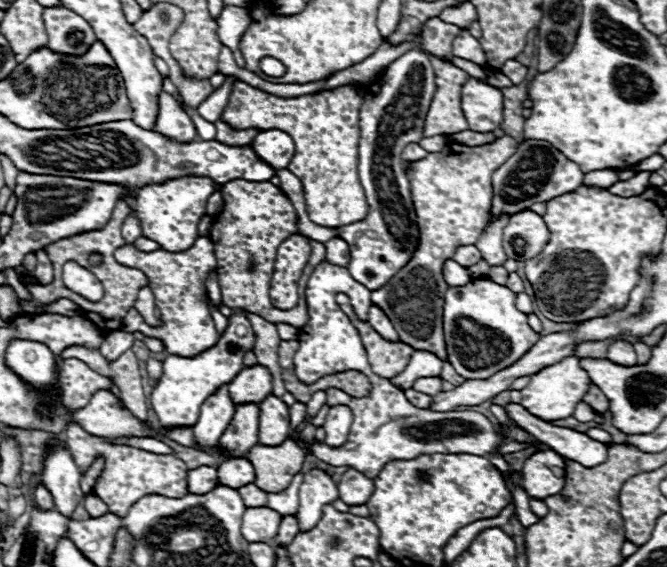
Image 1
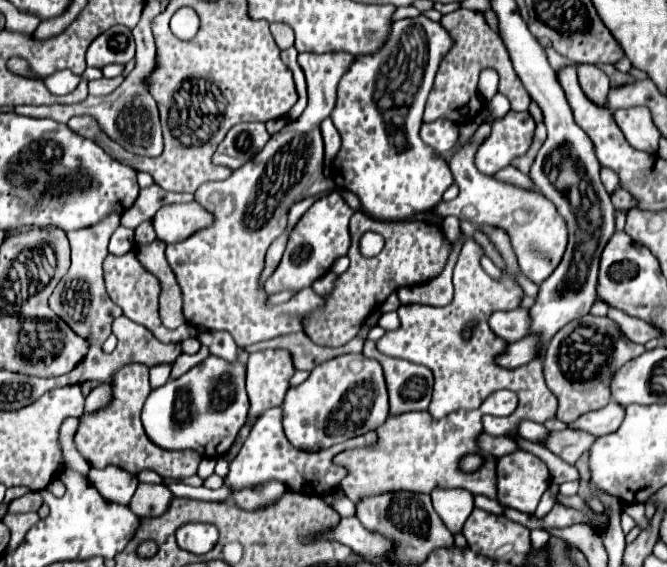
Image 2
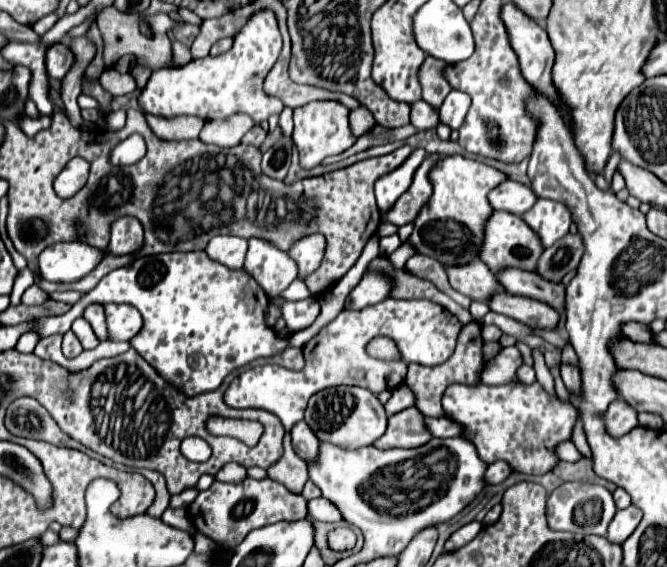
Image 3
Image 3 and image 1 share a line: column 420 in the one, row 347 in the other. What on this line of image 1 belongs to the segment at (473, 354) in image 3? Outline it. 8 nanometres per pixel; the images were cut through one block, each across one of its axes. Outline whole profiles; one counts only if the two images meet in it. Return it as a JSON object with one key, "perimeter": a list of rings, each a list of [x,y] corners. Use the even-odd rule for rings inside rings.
{"perimeter":[[[338,294],[336,296],[336,302],[346,312],[346,316],[352,320],[352,324],[358,328],[358,332],[362,336],[362,344],[364,344],[364,348],[368,352],[368,362],[370,362],[374,374],[378,374],[382,378],[392,378],[392,376],[400,374],[408,366],[414,348],[410,348],[408,344],[404,344],[400,340],[398,342],[384,340],[370,326],[370,322],[362,322],[354,314],[354,308],[352,308],[350,298],[346,294]]]}

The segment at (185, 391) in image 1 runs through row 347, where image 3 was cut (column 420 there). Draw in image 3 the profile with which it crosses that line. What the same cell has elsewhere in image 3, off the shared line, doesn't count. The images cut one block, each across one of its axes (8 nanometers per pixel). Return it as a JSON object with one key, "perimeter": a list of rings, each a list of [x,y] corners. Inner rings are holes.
{"perimeter":[[[458,154],[442,158],[430,172],[434,194],[414,220],[414,232],[410,234],[408,242],[416,248],[416,252],[430,256],[444,266],[464,266],[476,260],[484,242],[484,226],[494,212],[492,204],[488,202],[488,194],[504,180],[508,180],[504,172],[478,160]]]}

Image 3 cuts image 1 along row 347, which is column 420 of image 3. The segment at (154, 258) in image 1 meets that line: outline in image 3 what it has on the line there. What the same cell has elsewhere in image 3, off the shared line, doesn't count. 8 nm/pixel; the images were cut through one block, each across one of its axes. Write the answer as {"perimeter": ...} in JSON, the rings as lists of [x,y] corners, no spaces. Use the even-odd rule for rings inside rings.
{"perimeter":[[[428,154],[424,162],[418,166],[412,186],[396,200],[396,204],[384,214],[386,222],[392,222],[396,226],[404,226],[408,222],[414,222],[420,210],[428,204],[432,198],[432,184],[430,184],[430,170],[440,160],[440,154]]]}

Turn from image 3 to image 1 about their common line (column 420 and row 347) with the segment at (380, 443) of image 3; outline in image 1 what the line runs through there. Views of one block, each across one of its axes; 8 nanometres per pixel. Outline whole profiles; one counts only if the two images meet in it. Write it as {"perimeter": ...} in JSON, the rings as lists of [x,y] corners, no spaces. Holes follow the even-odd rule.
{"perimeter":[[[512,136],[496,138],[496,142],[486,146],[462,146],[462,144],[448,144],[442,152],[432,152],[426,158],[412,164],[408,176],[410,176],[410,188],[412,188],[412,202],[418,216],[418,248],[414,250],[414,256],[410,262],[392,276],[382,288],[372,292],[372,302],[384,310],[384,314],[390,318],[392,326],[396,328],[402,342],[410,344],[416,350],[428,350],[436,354],[438,358],[446,360],[446,342],[444,342],[444,330],[442,330],[442,306],[444,306],[444,292],[448,284],[442,276],[442,264],[444,260],[454,256],[454,250],[460,244],[476,244],[478,236],[488,224],[490,208],[492,208],[492,174],[518,150],[518,142]]]}

